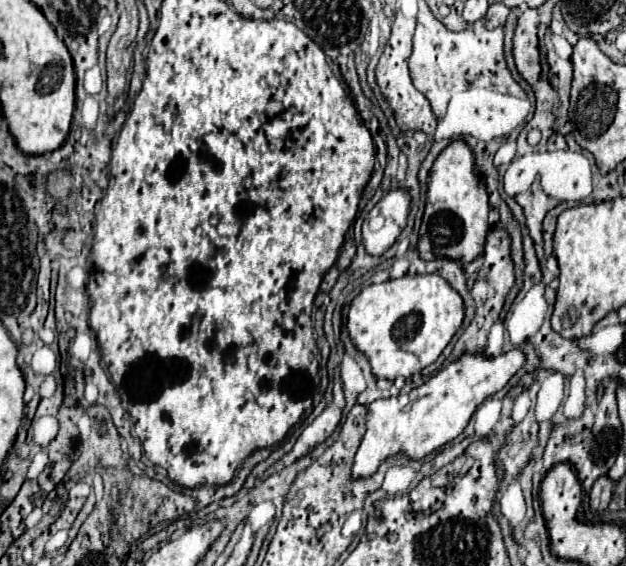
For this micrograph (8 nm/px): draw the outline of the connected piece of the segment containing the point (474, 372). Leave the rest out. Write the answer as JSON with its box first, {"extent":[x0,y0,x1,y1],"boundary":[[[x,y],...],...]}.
{"extent":[351,348,525,478],"boundary":[[[517,348],[495,358],[485,358],[483,354],[465,354],[461,360],[441,368],[431,380],[413,388],[409,394],[373,402],[367,410],[367,430],[353,458],[351,476],[369,478],[387,458],[397,454],[403,454],[409,460],[421,460],[427,454],[439,450],[463,432],[475,408],[485,398],[501,390],[509,382],[509,378],[523,366],[523,362],[525,354]]]}

